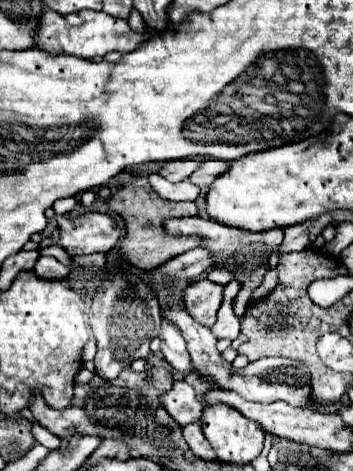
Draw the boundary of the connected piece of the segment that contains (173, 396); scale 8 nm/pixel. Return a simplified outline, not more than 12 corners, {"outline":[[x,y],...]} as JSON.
{"outline":[[177,380],[163,404],[181,426],[201,420],[203,404],[185,380]]}

